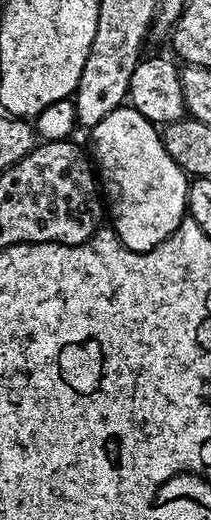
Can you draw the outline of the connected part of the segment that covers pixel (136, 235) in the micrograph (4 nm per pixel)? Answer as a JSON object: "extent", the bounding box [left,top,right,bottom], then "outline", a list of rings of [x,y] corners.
{"extent":[89,104,188,254],"outline":[[[129,104],[108,112],[108,116],[92,127],[89,134],[94,145],[92,158],[100,175],[101,189],[108,199],[108,218],[114,221],[114,233],[123,246],[137,254],[155,250],[176,232],[183,218],[187,217],[188,176],[169,154],[159,127]]]}

